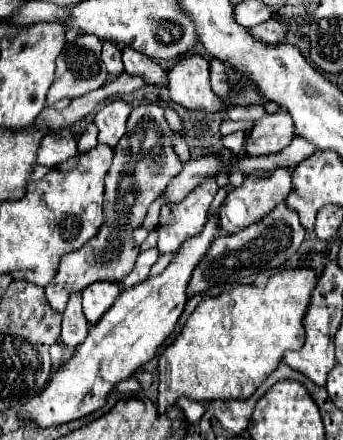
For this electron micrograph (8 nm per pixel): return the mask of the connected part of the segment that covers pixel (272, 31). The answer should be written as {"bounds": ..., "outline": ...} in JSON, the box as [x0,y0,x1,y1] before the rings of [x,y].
{"bounds":[250,18,290,44],"outline":[[[274,18],[268,20],[268,22],[264,22],[264,24],[260,24],[260,26],[250,28],[250,32],[258,40],[270,42],[270,44],[276,44],[276,42],[284,40],[286,34],[288,34],[288,30],[290,30],[290,22],[286,22],[286,20],[274,20]]]}

